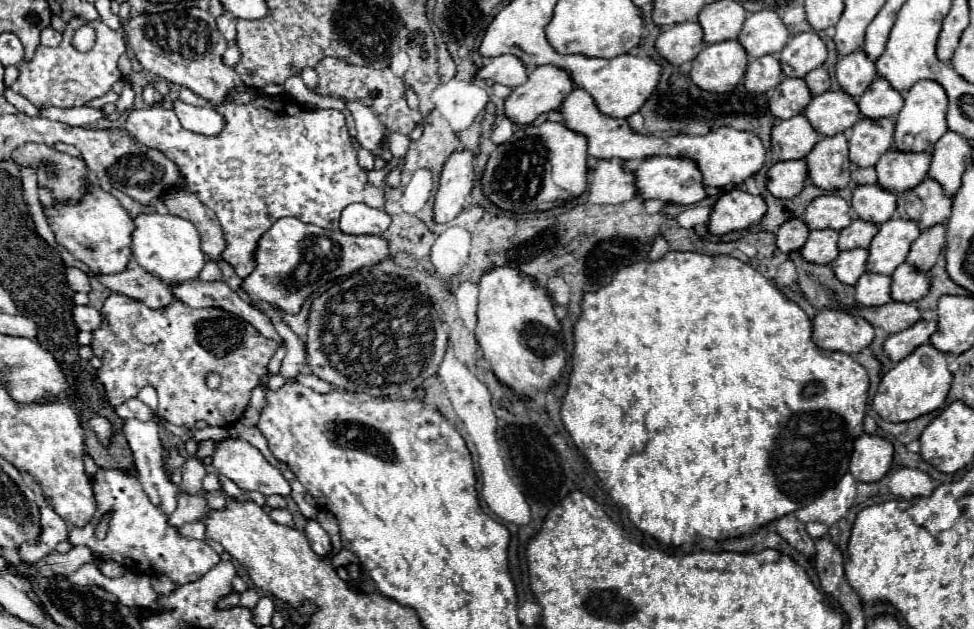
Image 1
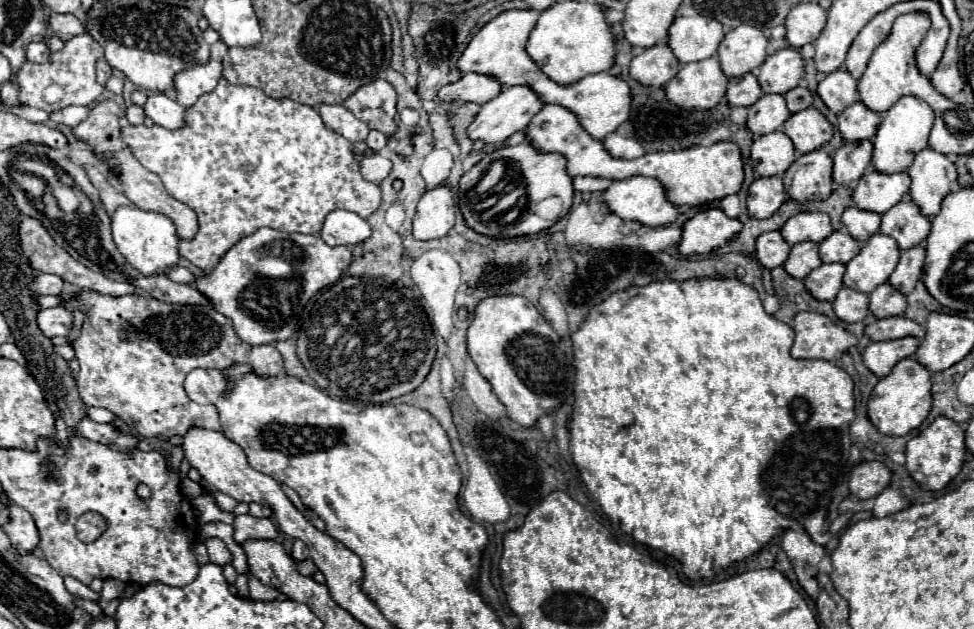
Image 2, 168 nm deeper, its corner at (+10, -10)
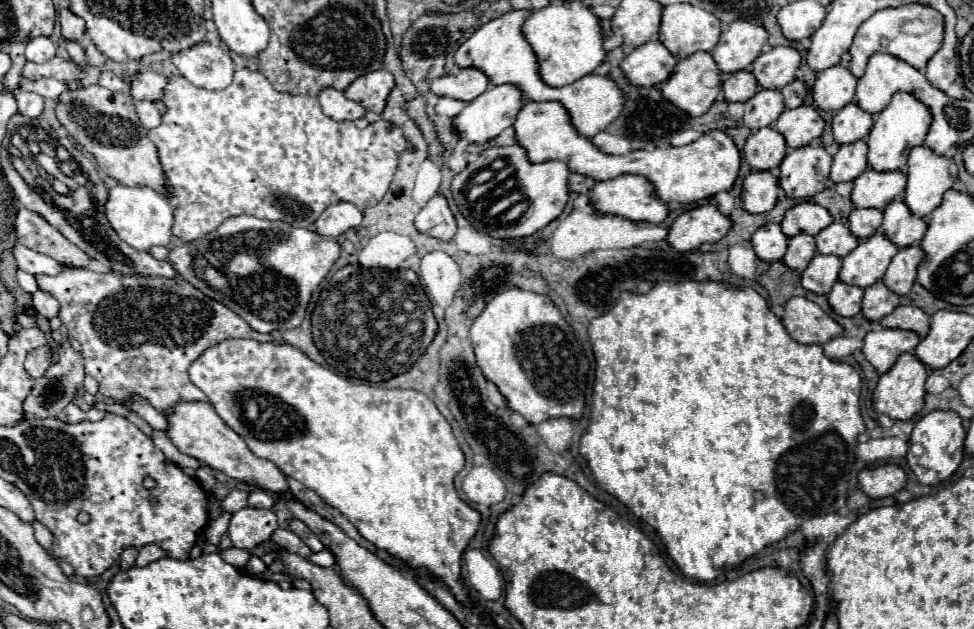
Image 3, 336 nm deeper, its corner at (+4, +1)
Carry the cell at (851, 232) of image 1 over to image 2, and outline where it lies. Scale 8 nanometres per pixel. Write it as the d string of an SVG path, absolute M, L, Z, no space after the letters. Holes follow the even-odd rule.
M834 231L830 237L826 237L820 243L822 263L848 263L858 255L858 251L860 243L844 231Z

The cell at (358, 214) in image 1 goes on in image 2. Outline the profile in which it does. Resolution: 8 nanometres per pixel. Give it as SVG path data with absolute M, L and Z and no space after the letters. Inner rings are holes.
M338 209L330 213L324 221L320 237L328 245L358 245L372 235L372 227L366 219L356 213Z

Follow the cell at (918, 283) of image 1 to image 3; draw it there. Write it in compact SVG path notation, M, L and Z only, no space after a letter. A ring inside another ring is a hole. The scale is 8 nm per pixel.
M876 282L864 290L862 314L870 322L878 322L888 316L896 306L900 306L900 296L892 294L882 282Z

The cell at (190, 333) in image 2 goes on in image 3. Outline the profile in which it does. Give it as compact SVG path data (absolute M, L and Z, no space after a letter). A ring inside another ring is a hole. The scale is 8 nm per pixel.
M66 268L66 270L62 270L62 272L56 274L56 276L44 276L44 274L38 274L38 276L36 276L36 282L38 282L38 288L40 288L40 290L52 294L52 296L60 302L58 318L60 318L62 324L66 326L68 336L80 342L80 346L82 346L82 356L84 356L84 368L86 368L86 374L90 374L90 376L94 376L94 378L98 380L98 384L100 384L100 394L102 394L102 396L112 398L112 400L116 400L116 402L130 404L130 394L136 392L136 394L144 396L156 410L164 412L164 410L168 410L170 406L174 406L174 404L178 404L178 402L206 400L204 392L202 392L200 388L196 388L196 386L190 382L190 378L188 378L188 366L190 366L190 364L192 364L206 348L210 348L212 344L216 344L216 342L220 342L220 340L224 340L224 338L252 338L252 340L260 340L260 342L274 342L274 338L272 338L270 334L260 334L260 332L252 330L252 328L250 328L236 312L232 312L232 310L226 308L224 304L220 304L220 302L216 302L216 300L204 296L200 290L196 290L192 284L184 282L182 278L178 278L178 280L176 280L176 278L152 278L152 276L140 276L140 274L136 274L136 276L122 276L122 274L118 274L118 272L98 274L98 272L88 270L88 268ZM136 338L146 338L146 342L140 344L140 346L136 346Z

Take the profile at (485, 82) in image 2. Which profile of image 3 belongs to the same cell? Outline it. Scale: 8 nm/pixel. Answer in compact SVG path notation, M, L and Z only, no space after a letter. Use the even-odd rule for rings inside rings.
M462 68L462 70L458 70L456 76L436 78L430 84L430 90L436 96L470 102L470 100L478 98L488 86L490 86L490 82L480 70L476 70L476 68Z

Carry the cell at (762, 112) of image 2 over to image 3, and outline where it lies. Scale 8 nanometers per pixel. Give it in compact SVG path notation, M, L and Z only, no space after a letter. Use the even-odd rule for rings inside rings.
M758 90L748 102L744 102L742 122L750 130L772 126L784 112L784 98L778 90Z

